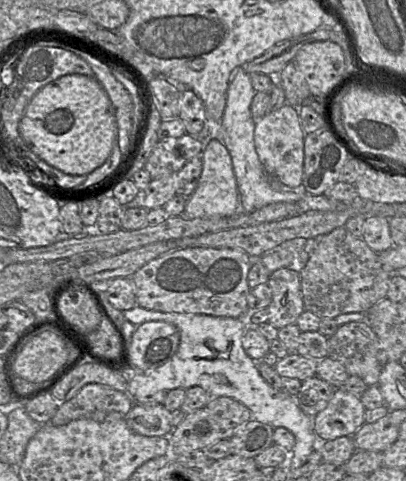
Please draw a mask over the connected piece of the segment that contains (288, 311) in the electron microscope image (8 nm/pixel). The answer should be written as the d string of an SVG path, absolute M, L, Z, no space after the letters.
M290 268L277 269L270 274L267 283L272 290L268 322L278 329L296 324L305 310L299 271Z

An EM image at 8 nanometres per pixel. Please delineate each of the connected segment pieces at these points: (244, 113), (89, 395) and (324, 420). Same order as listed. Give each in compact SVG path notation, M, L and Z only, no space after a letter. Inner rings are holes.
M244 69L238 70L227 90L226 106L220 118L219 138L216 138L226 145L231 155L240 195L240 210L243 212L252 212L276 202L295 202L307 195L301 185L299 187L284 186L266 173L254 143L255 121L251 113L251 103L255 94L251 75Z
M87 384L59 407L49 423L60 426L83 418L103 420L114 412L125 416L134 404L125 391L100 384Z
M337 388L327 406L313 416L313 430L325 441L352 437L365 423L365 411L359 397Z

